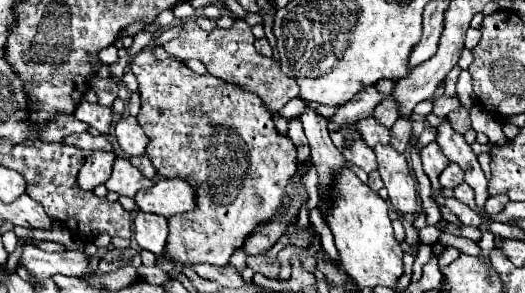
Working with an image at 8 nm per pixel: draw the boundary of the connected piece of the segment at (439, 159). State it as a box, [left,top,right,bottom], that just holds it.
[421,142,449,200]

